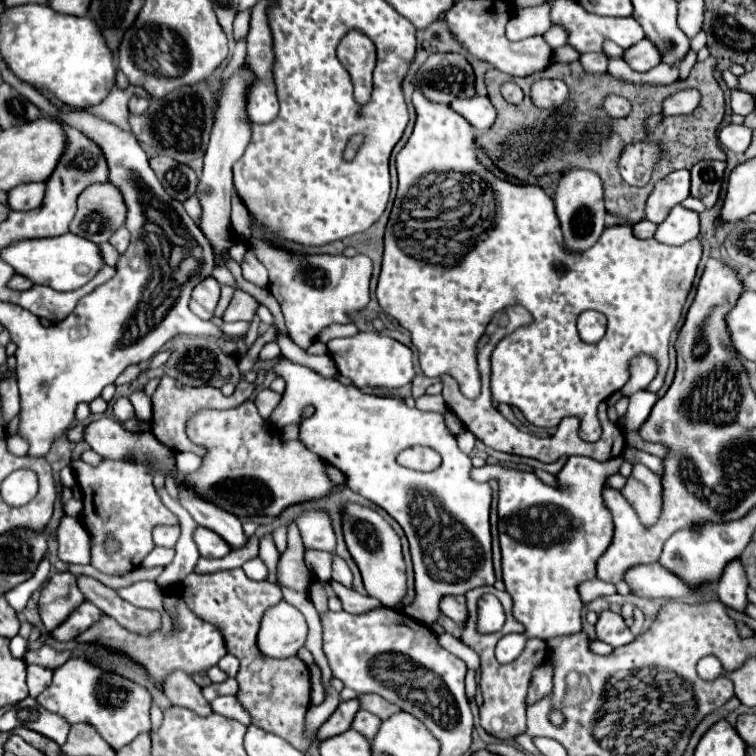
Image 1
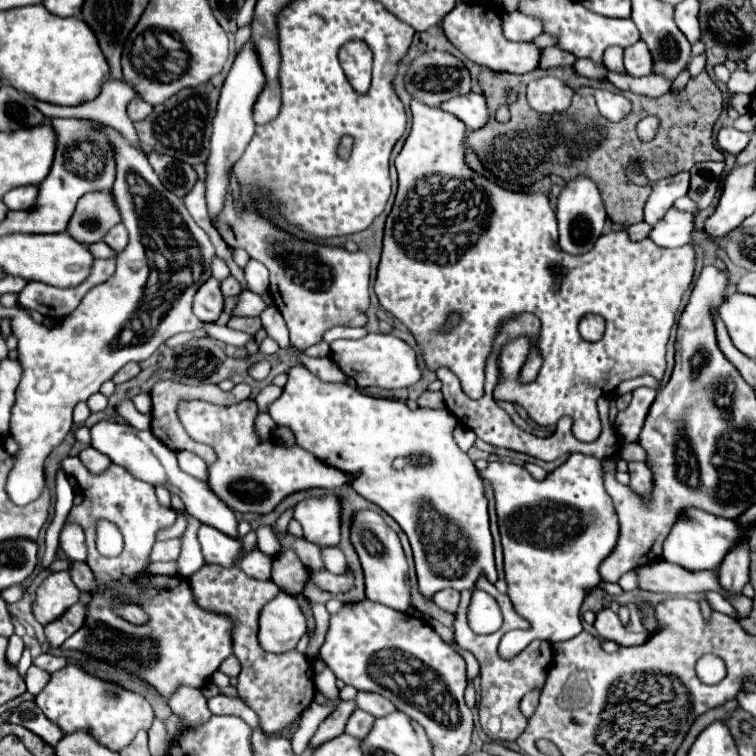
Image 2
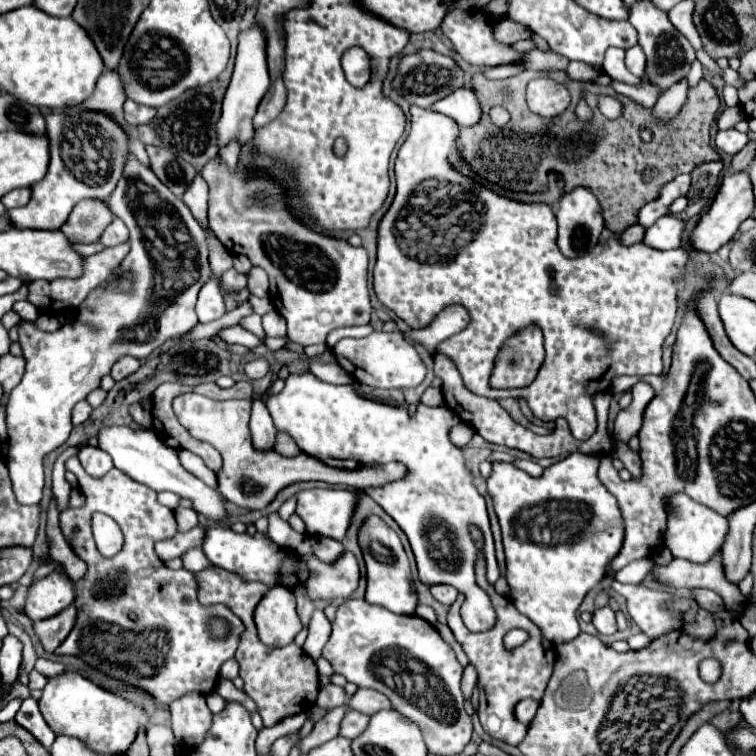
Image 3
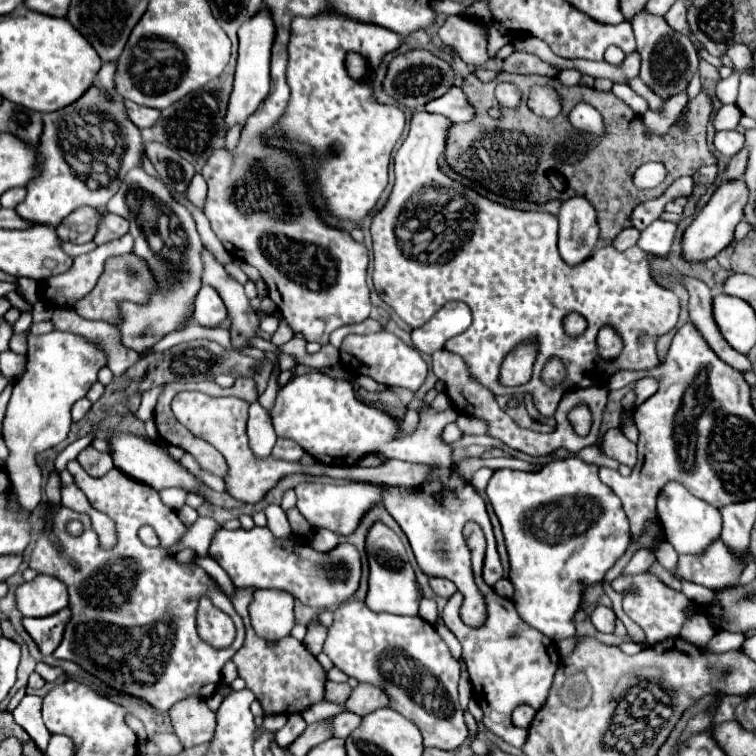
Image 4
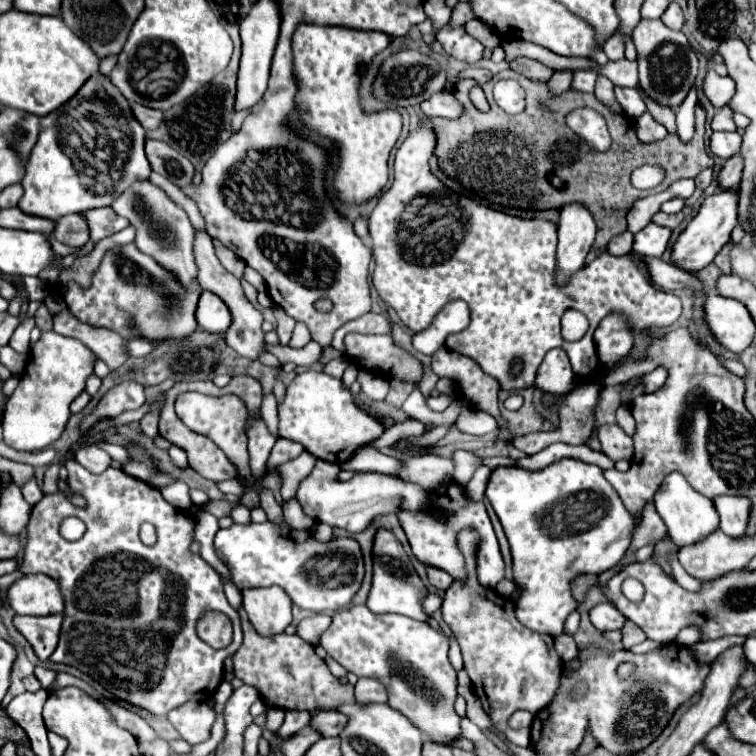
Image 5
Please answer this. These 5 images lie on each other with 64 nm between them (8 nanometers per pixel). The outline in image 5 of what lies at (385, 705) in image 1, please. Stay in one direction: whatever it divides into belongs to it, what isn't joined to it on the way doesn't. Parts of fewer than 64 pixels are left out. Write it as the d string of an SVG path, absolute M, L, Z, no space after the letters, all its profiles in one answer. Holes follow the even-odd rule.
M358 678L354 694L356 694L356 700L358 700L360 704L386 702L386 700L388 700L386 690L384 690L384 684L378 682L376 678Z

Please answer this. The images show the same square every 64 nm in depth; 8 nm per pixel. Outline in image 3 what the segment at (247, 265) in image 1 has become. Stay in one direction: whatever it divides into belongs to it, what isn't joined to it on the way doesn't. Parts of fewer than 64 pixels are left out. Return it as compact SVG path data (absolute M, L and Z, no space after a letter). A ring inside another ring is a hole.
M252 268L248 274L248 288L256 296L268 296L268 276L260 268Z

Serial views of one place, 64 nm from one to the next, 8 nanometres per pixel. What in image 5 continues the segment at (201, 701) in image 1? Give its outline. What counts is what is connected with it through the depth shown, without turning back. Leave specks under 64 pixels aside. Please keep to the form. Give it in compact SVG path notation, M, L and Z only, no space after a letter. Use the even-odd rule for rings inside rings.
M186 702L168 714L180 736L190 744L200 744L210 738L214 716L214 710L206 702Z

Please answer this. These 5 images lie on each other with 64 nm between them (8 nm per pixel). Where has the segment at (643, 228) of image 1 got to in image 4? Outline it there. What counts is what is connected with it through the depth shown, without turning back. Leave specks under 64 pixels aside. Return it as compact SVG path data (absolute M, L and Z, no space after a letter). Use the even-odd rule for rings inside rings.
M626 228L626 230L622 230L622 232L612 240L612 246L614 246L618 252L624 252L624 250L628 250L628 248L632 248L632 246L636 244L638 236L640 236L640 232L638 232L636 228Z

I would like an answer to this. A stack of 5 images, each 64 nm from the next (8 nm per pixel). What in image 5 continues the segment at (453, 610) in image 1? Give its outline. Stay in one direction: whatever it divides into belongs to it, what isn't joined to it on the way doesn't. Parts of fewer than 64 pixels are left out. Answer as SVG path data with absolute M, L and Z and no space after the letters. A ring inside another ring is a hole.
M426 566L426 572L428 572L428 580L432 586L436 588L448 588L452 584L452 576L436 566Z

